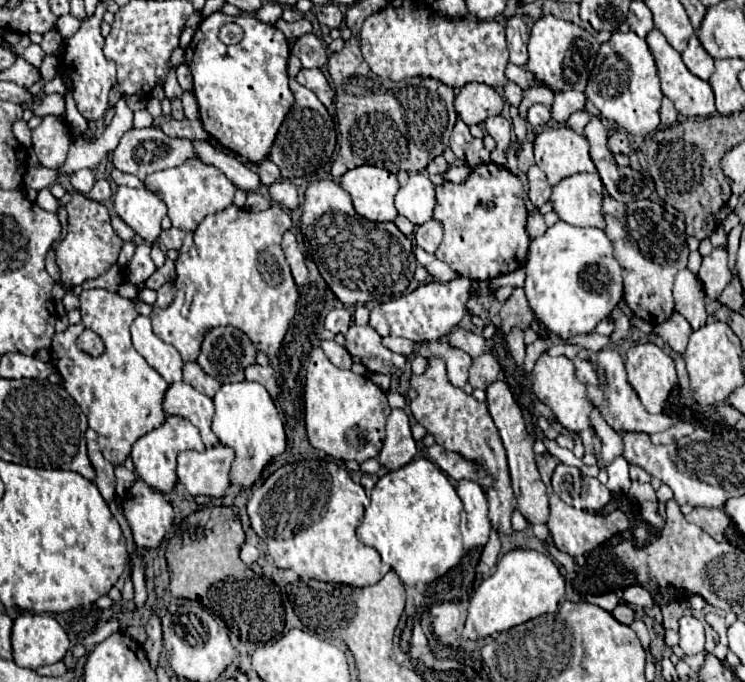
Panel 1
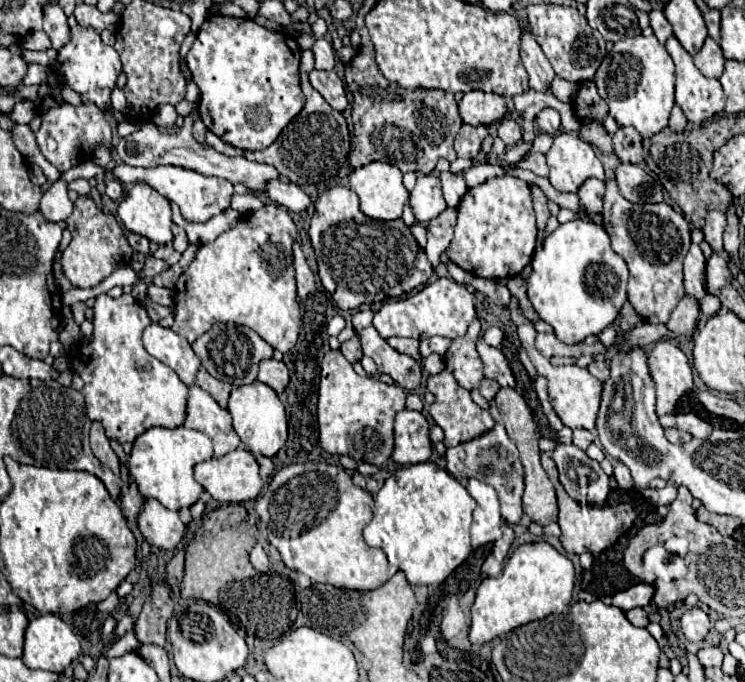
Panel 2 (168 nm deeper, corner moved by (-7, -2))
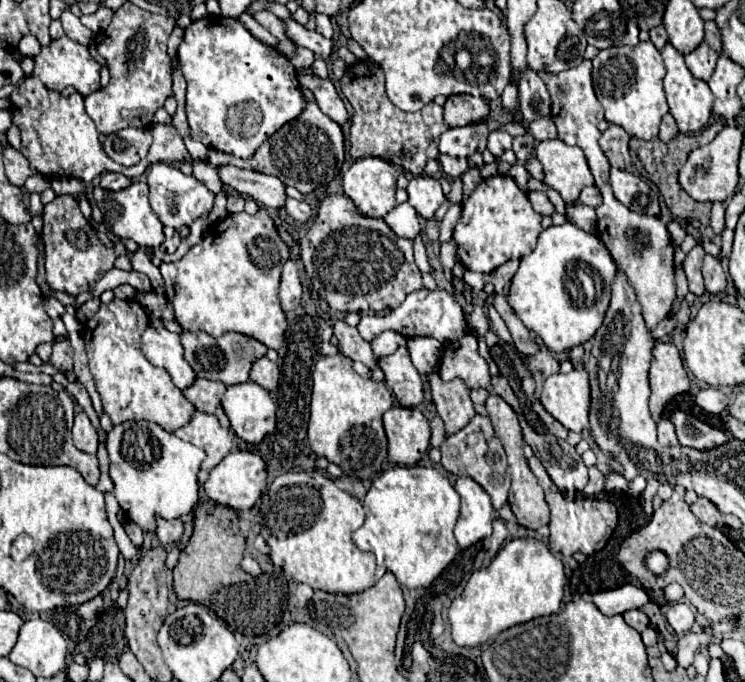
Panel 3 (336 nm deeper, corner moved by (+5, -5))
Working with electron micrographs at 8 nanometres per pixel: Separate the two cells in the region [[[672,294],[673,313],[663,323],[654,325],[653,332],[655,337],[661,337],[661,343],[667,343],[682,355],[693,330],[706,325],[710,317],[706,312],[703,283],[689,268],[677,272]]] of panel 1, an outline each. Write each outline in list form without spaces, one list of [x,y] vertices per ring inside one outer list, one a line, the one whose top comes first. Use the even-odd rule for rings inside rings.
[[[689,268],[677,272],[672,289],[674,311],[677,311],[689,321],[692,329],[703,327],[710,317],[706,312],[706,293],[698,274],[693,274]]]
[[[674,310],[669,319],[653,326],[655,337],[659,335],[662,339],[661,343],[667,343],[680,355],[686,350],[689,336],[693,330],[689,321],[681,313]]]

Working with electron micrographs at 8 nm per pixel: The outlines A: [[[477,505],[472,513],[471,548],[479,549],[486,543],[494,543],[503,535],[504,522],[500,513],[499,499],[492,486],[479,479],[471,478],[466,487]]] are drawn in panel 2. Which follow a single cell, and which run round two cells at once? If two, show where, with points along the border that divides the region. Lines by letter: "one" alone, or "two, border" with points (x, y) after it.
A: one

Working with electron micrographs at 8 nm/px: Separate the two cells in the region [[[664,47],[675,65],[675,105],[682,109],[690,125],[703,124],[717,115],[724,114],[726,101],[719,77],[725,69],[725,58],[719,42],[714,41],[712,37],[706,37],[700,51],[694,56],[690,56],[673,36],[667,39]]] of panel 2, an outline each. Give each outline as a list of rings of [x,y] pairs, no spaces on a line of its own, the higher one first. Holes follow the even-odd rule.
[[[671,36],[664,44],[666,52],[675,65],[675,105],[684,112],[690,125],[699,125],[725,112],[725,94],[720,80],[702,75],[693,62],[693,56],[680,45],[676,37]]]
[[[706,37],[700,51],[693,56],[693,62],[702,75],[719,79],[725,69],[725,58],[719,42],[712,37]]]

